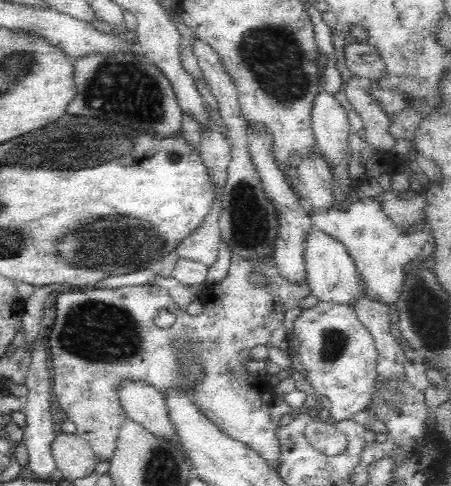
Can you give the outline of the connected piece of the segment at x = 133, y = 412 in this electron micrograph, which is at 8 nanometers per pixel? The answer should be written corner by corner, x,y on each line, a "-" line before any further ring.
134,379
122,380
115,395
126,417
143,424
150,432
176,441
174,429
168,421
166,403
162,392
148,382

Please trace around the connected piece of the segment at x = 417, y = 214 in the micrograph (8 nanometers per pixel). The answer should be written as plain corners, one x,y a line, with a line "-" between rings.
388,189
383,194
383,205
385,211
389,214
390,218
394,219
400,226
406,224
414,224
420,218
425,218
424,214
424,195
416,194
410,200
403,200
397,197
401,193
395,193

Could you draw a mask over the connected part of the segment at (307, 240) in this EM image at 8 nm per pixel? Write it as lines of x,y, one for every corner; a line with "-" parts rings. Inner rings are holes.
312,226
302,242
302,259
304,259
304,270
311,292
322,300
337,300
338,302
350,303
356,296
358,290
362,290
362,281
350,255
346,252
346,247
332,238
330,235

